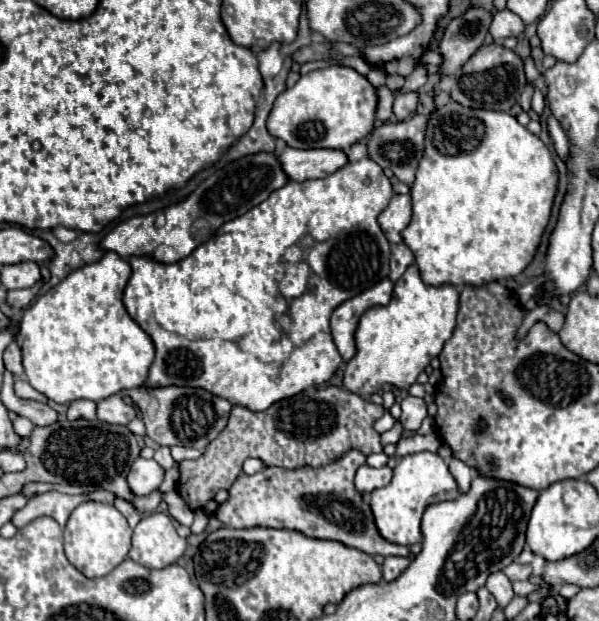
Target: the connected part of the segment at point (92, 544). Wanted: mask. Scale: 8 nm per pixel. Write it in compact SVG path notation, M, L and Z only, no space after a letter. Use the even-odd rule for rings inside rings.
M84 501L78 505L64 529L64 549L68 561L86 577L96 579L108 575L114 567L118 567L128 551L130 551L130 537L132 529L128 527L126 517L114 507L106 503L94 503L94 501Z

